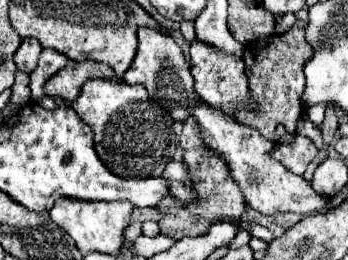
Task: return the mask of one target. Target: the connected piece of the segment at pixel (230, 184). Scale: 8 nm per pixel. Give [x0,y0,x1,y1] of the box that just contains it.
[156,120,246,238]

